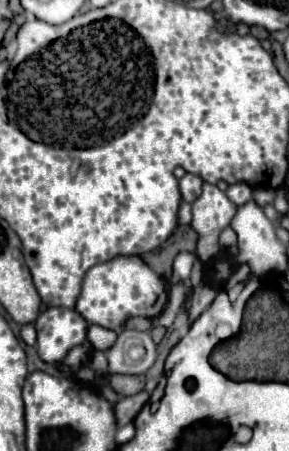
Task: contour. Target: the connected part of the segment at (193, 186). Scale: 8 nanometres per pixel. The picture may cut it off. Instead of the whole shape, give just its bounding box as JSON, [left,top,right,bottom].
[179,173,203,203]

